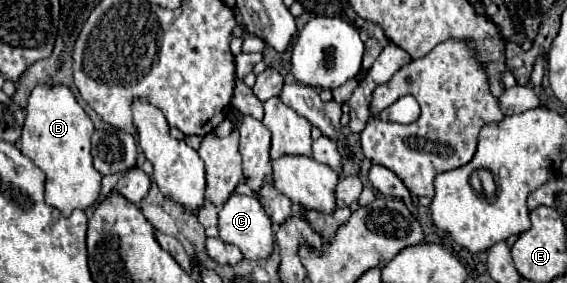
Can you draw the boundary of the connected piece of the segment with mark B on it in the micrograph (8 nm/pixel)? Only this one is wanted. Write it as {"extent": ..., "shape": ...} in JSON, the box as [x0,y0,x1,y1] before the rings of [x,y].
{"extent":[20,85,102,217],"shape":[[[38,85],[26,107],[26,123],[20,137],[20,151],[32,159],[32,163],[46,173],[46,203],[56,207],[64,217],[72,211],[88,211],[98,203],[102,175],[92,167],[90,137],[94,125],[86,111],[78,105],[68,87]]]}

